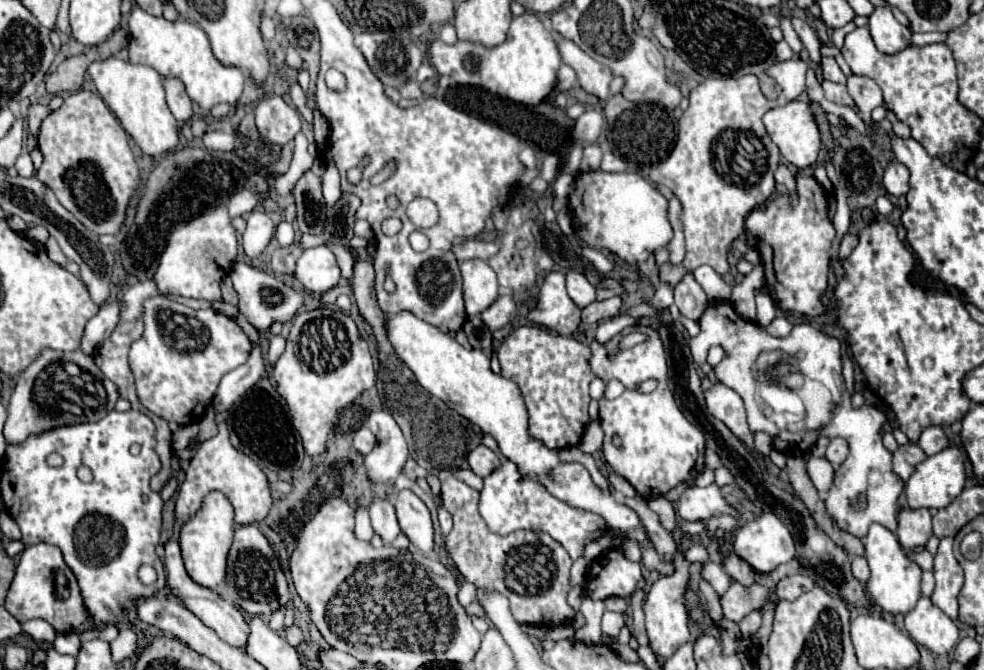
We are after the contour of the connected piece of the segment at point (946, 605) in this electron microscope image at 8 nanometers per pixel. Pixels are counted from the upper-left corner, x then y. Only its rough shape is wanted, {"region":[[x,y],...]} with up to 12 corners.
{"region":[[940,539],[934,555],[930,601],[950,619],[958,617],[964,573],[952,539]]}

